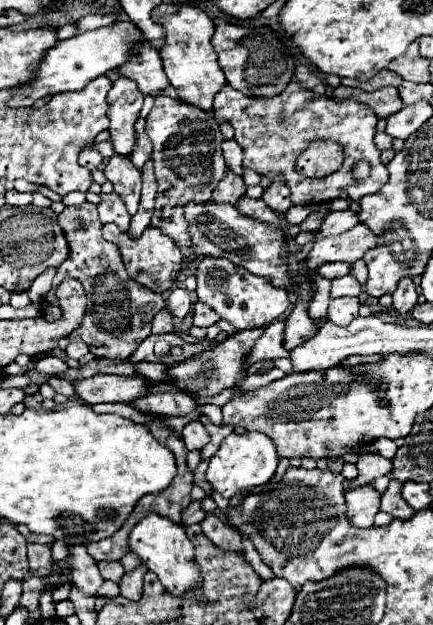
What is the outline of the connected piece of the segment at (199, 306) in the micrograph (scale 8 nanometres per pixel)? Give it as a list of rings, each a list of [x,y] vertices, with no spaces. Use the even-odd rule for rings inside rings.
[[[196,302],[196,306],[194,306],[194,316],[192,316],[192,322],[194,322],[194,326],[204,326],[204,328],[208,328],[208,326],[212,326],[216,320],[220,320],[210,308],[206,308],[202,302]]]

